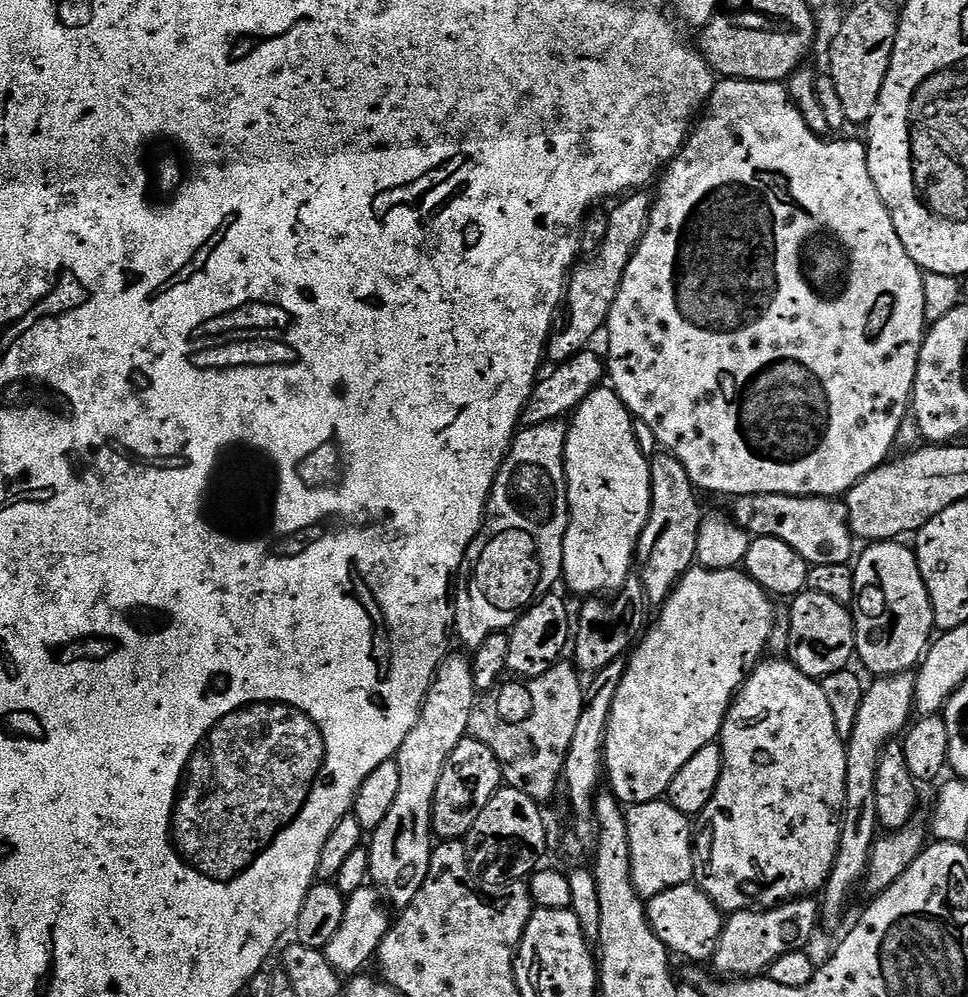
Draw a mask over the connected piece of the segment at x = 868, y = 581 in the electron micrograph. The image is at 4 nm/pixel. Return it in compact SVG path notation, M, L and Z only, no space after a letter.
M881 540L867 545L868 548L855 561L854 574L854 619L856 621L855 655L873 673L873 677L896 676L899 672L915 669L924 659L936 628L936 615L926 590L926 582L920 573L915 551L904 542Z

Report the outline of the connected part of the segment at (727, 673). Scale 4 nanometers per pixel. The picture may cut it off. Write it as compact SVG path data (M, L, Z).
M693 566L689 568L685 576L681 576L676 584L676 589L668 595L662 607L659 609L660 617L648 628L648 633L644 637L639 637L638 643L631 649L624 665L622 680L618 686L617 693L610 706L610 718L608 719L608 733L604 735L604 762L603 771L606 773L606 784L609 784L611 795L620 801L621 805L639 806L659 801L667 793L670 782L702 746L713 743L719 737L720 728L724 724L724 718L728 713L728 707L732 705L736 698L736 693L740 690L745 676L756 667L758 661L765 655L764 647L768 644L768 639L772 636L772 603L773 597L764 591L762 585L754 582L751 576L743 570L727 568L726 570L710 570Z

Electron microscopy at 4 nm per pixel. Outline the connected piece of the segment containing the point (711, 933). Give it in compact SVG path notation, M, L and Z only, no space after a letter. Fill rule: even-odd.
M695 883L679 884L673 888L662 890L658 895L647 901L646 911L648 914L648 925L654 930L654 934L664 945L668 947L669 953L685 956L688 960L709 961L716 952L720 931L724 929L725 917L722 915L716 903L707 896Z

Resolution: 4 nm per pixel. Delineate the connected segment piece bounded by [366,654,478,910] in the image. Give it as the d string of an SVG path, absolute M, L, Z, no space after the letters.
M452 654L445 655L444 659L440 661L440 665L436 667L436 674L428 692L424 695L424 704L420 708L420 717L414 726L414 730L410 730L410 734L406 734L406 738L402 742L402 746L395 754L396 765L398 766L398 794L394 797L394 803L390 805L390 811L386 813L386 818L382 818L382 826L378 826L370 834L370 842L367 841L366 847L368 849L368 875L371 883L389 901L393 900L397 904L397 909L403 910L407 908L408 904L418 894L418 890L422 890L422 882L426 882L426 874L430 870L430 858L432 857L432 850L434 847L434 833L432 830L432 799L434 798L434 790L438 788L438 778L442 776L442 770L446 766L446 758L450 758L450 754L454 750L454 746L458 746L458 742L462 742L468 735L468 727L470 726L470 714L472 707L476 704L478 693L474 686L474 674L472 673L472 661L466 655L452 656Z

